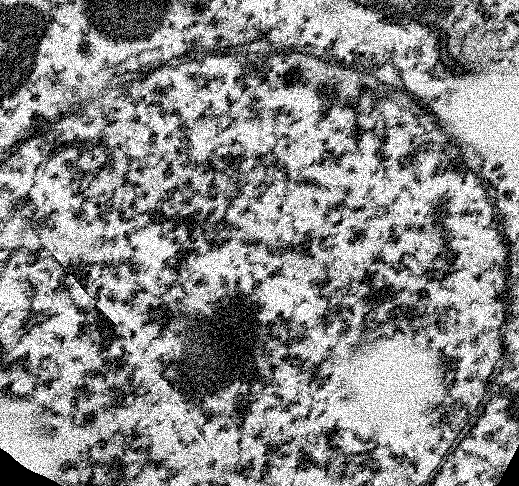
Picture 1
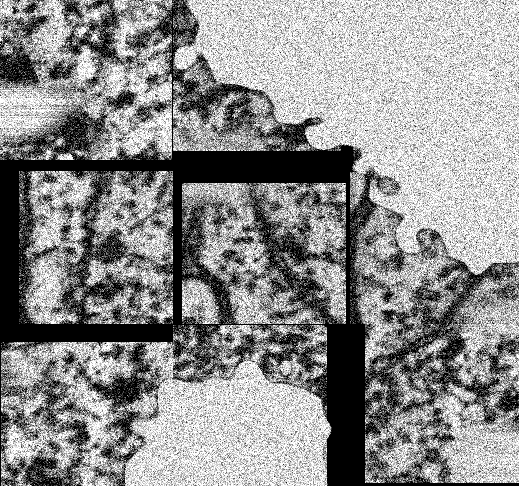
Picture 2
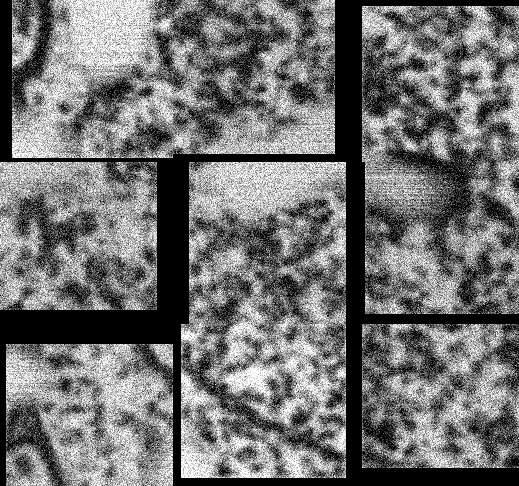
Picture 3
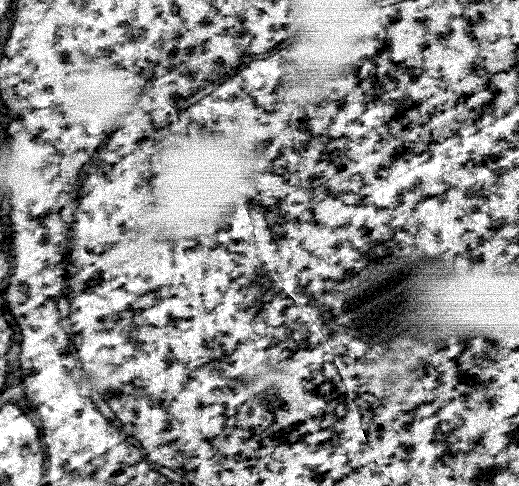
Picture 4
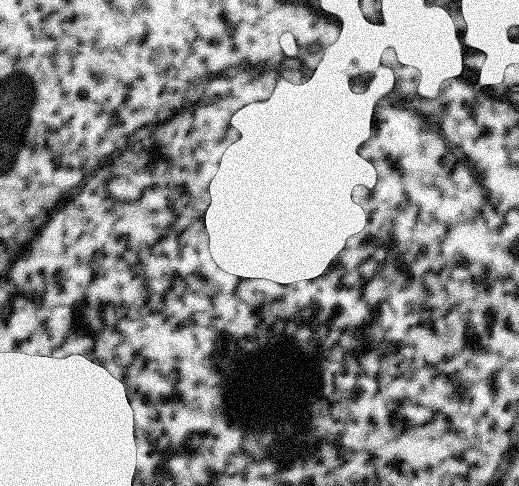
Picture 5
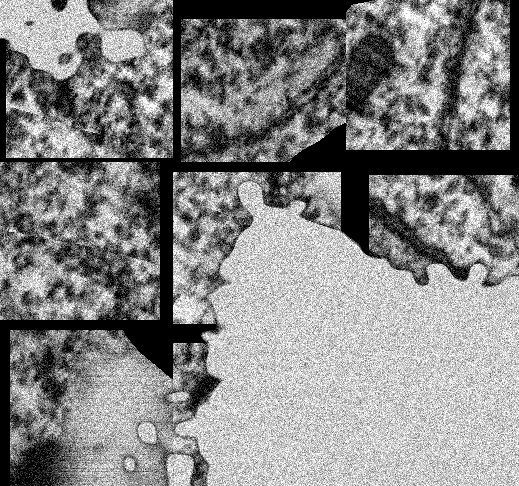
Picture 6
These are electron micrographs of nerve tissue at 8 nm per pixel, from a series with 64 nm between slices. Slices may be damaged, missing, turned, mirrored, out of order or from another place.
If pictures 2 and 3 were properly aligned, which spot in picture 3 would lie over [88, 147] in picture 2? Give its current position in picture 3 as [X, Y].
[464, 163]

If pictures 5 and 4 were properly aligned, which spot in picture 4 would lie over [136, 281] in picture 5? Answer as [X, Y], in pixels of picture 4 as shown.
[339, 139]

